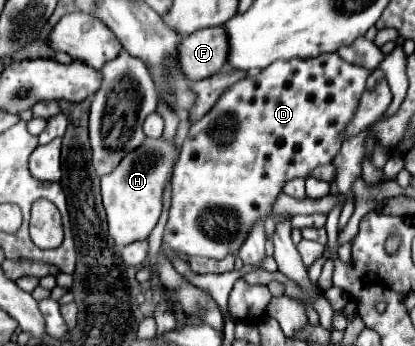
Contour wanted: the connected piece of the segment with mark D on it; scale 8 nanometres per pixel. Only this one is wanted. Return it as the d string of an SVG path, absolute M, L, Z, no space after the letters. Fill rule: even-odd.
M320 53L314 59L306 59L306 61L274 61L270 67L262 69L256 75L250 75L242 81L238 81L236 85L232 85L222 97L220 101L214 105L214 109L210 109L200 121L196 121L190 131L188 137L184 139L184 145L180 149L180 157L174 165L174 175L172 175L172 205L170 205L170 217L168 217L168 225L164 231L164 243L168 247L172 247L176 253L180 255L198 255L198 257L212 257L212 259L222 259L230 253L238 253L242 241L246 239L248 231L252 229L252 223L260 217L270 215L270 207L272 201L276 199L276 195L282 191L282 185L294 177L308 177L308 173L322 165L322 163L330 163L332 157L338 153L342 139L340 133L344 131L344 127L348 125L348 121L352 119L358 99L364 91L366 79L370 75L370 69L358 67L358 65L350 65L344 59L340 59L338 53Z

